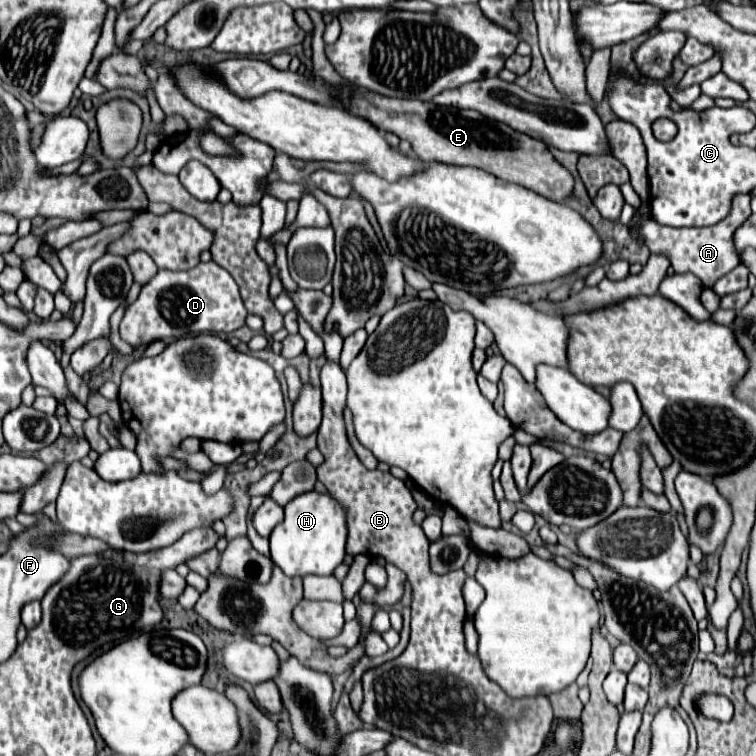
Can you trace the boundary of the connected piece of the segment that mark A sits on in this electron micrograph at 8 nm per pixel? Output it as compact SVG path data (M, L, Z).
M749 195L735 197L735 201L731 201L731 213L713 227L673 229L673 227L663 227L663 225L655 223L653 219L641 219L639 231L641 231L643 243L649 247L651 253L667 253L675 273L693 273L703 281L705 287L713 287L719 277L727 275L741 263L739 255L735 253L733 235L735 235L735 229L739 229L739 225L743 225L743 219L747 219L751 215L749 199L751 199Z

